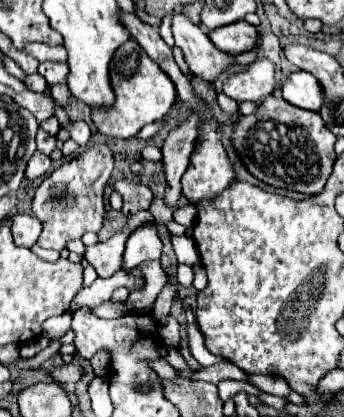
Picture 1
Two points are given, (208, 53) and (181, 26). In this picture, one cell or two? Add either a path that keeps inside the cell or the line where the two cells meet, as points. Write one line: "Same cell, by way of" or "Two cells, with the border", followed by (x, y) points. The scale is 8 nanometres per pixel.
Same cell, by way of (200, 42)

